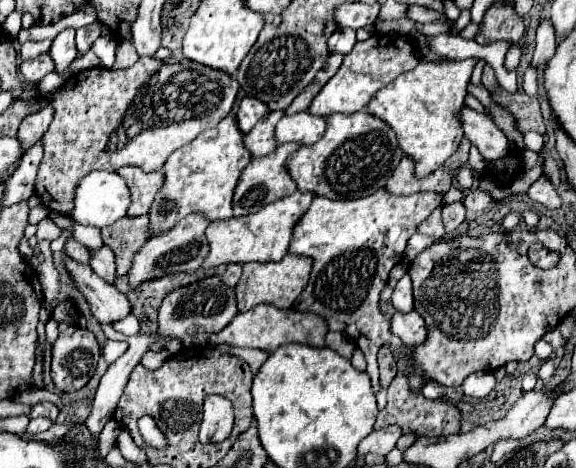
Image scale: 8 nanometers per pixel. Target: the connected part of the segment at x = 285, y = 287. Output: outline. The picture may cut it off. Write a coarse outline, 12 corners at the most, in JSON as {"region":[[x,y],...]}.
{"region":[[312,258],[244,264],[238,310],[256,304],[292,308]]}

